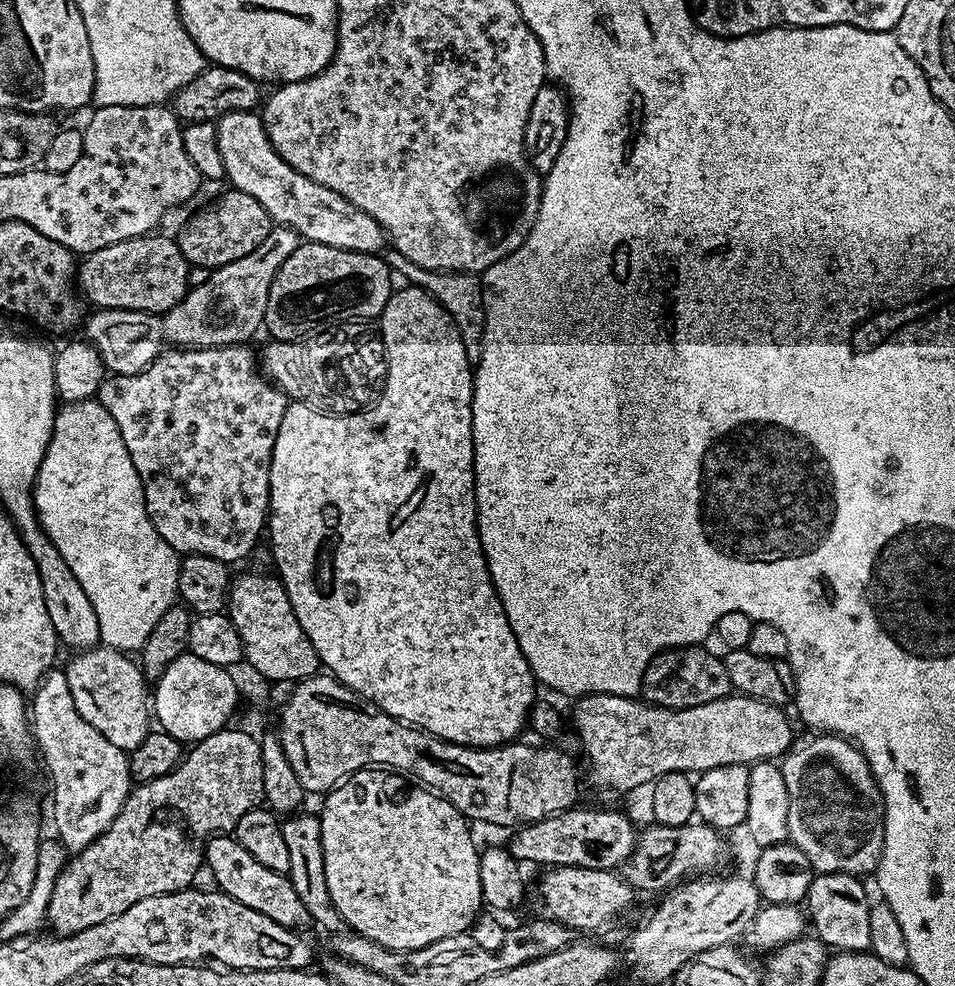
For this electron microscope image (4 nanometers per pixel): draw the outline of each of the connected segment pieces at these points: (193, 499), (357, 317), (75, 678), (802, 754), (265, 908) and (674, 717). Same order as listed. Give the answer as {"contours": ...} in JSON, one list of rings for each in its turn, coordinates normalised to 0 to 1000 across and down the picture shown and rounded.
{"contours":[[[[240,351],[238,353],[186,353],[177,352],[175,355],[169,356],[168,360],[161,363],[161,367],[157,367],[157,371],[153,371],[153,375],[149,375],[145,379],[136,379],[135,381],[114,380],[105,389],[103,405],[107,412],[111,412],[111,416],[115,416],[115,424],[119,424],[119,428],[124,428],[124,440],[128,440],[128,448],[132,448],[132,456],[136,460],[136,469],[140,469],[140,477],[145,477],[145,485],[151,494],[151,504],[153,505],[153,521],[157,521],[157,529],[161,529],[161,538],[165,538],[165,542],[170,542],[170,546],[180,555],[186,562],[194,562],[198,565],[213,564],[215,569],[231,568],[235,572],[243,572],[246,568],[255,568],[264,560],[264,555],[271,548],[274,548],[274,541],[277,539],[281,529],[281,498],[283,497],[283,473],[285,472],[285,461],[287,460],[287,448],[291,444],[291,432],[295,432],[295,420],[299,420],[304,409],[303,403],[284,385],[274,383],[268,378],[268,361],[260,354],[260,351]]],[[[315,246],[314,251],[308,254],[308,258],[304,258],[304,262],[295,266],[291,278],[285,283],[276,315],[275,332],[279,337],[281,333],[286,346],[296,347],[298,345],[313,346],[328,335],[342,330],[339,329],[342,325],[352,325],[348,327],[393,326],[402,315],[404,306],[413,295],[409,279],[412,280],[412,277],[408,275],[405,263],[388,256],[368,256],[345,247]]],[[[112,655],[84,659],[76,665],[66,681],[82,724],[121,758],[133,763],[142,760],[157,740],[157,698],[148,674],[137,664]]],[[[859,744],[838,760],[826,762],[820,768],[823,802],[827,805],[827,834],[825,852],[832,856],[855,885],[885,884],[902,890],[916,885],[926,861],[926,809],[917,796],[909,771],[891,751],[883,746]]],[[[239,846],[219,849],[215,855],[214,870],[217,883],[224,886],[227,902],[239,910],[269,923],[293,939],[318,943],[318,940],[326,938],[324,923],[317,918],[301,887],[275,878],[246,849]]],[[[625,702],[620,706],[606,707],[602,714],[603,723],[599,730],[612,749],[612,763],[616,766],[617,777],[620,778],[620,791],[641,803],[662,803],[673,795],[682,796],[691,787],[703,783],[732,785],[748,777],[786,777],[797,771],[812,772],[830,758],[829,734],[821,723],[824,721],[818,715],[803,714],[774,704],[763,704],[752,712],[739,712],[739,716],[727,716],[718,720],[690,718],[674,713],[670,708]]]]}

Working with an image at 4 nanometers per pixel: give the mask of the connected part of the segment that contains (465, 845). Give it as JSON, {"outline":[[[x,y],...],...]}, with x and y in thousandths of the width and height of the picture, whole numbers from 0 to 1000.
{"outline":[[[401,777],[379,779],[376,783],[369,784],[363,791],[353,795],[347,803],[342,804],[338,808],[339,820],[334,820],[333,824],[339,877],[341,878],[341,903],[350,915],[354,927],[372,948],[382,949],[408,963],[417,963],[418,966],[438,963],[442,959],[450,959],[463,951],[487,948],[493,942],[499,929],[504,928],[507,912],[505,895],[501,890],[503,864],[501,859],[498,860],[497,854],[494,853],[494,844],[490,841],[492,839],[491,833],[464,807],[443,797],[430,799],[426,793],[428,794],[420,784]]]}

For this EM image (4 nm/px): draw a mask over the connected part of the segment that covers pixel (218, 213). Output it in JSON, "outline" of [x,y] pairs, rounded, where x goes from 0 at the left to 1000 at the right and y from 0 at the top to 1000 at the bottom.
{"outline":[[[241,191],[226,203],[205,214],[191,229],[184,244],[192,261],[200,271],[225,274],[249,262],[257,261],[279,243],[287,224],[279,217],[272,205],[262,197]]]}

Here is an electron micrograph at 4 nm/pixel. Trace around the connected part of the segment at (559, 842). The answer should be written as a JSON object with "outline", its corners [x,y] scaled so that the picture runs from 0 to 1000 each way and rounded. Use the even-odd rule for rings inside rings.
{"outline":[[[600,817],[594,819],[591,824],[584,824],[580,828],[573,828],[571,832],[560,832],[558,836],[551,836],[545,839],[541,839],[539,843],[535,845],[536,853],[530,856],[530,859],[533,864],[535,864],[536,869],[540,872],[548,874],[550,877],[553,876],[574,876],[570,878],[581,878],[583,880],[635,880],[638,882],[645,882],[652,878],[655,873],[660,870],[660,866],[664,862],[666,857],[666,850],[668,847],[668,840],[665,840],[655,829],[652,828],[649,824],[639,824],[635,819],[607,819],[608,817]]]}

